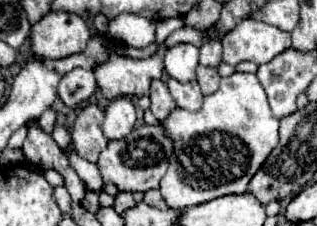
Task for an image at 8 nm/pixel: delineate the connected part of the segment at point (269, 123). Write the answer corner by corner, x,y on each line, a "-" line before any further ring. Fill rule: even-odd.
256,74
222,78
218,92
204,96
198,112
174,108
158,124
174,144
174,156
160,180
160,192
166,204
176,210
198,206
226,194
244,194
250,178
278,144
280,128
280,122
270,114

